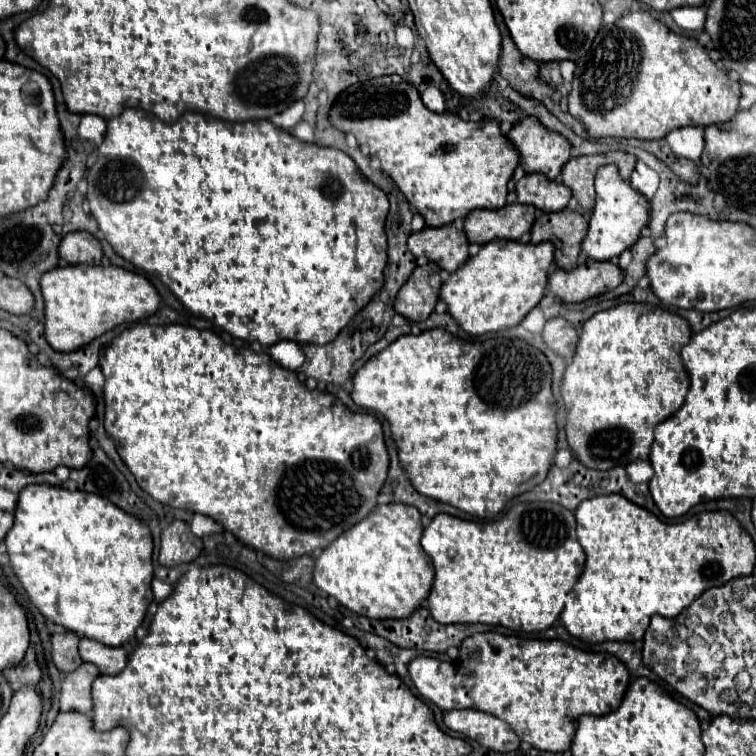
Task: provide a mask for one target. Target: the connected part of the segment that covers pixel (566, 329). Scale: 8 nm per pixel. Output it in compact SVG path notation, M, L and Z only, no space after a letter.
M551 318L543 328L543 338L549 344L549 348L559 352L569 362L579 342L579 330L565 318Z

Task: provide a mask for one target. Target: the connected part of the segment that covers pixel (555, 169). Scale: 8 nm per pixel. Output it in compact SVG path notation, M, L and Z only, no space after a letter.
M535 116L523 118L507 134L521 154L527 172L541 172L555 180L571 158L571 142L559 132L547 130Z

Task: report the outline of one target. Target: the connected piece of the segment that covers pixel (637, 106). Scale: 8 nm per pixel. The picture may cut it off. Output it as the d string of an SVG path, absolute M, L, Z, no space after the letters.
M637 10L619 18L615 24L603 26L591 50L577 62L573 90L569 94L569 112L585 124L591 138L619 136L659 140L681 126L711 126L731 120L737 112L739 98L741 84L713 64L705 46L691 36L675 34L649 12Z

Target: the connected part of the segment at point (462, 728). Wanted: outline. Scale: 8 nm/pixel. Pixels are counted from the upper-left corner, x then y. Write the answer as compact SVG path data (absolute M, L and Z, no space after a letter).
M475 708L445 712L445 724L451 730L477 740L479 744L495 752L511 752L511 750L517 750L521 744L519 736L511 732L507 722Z

